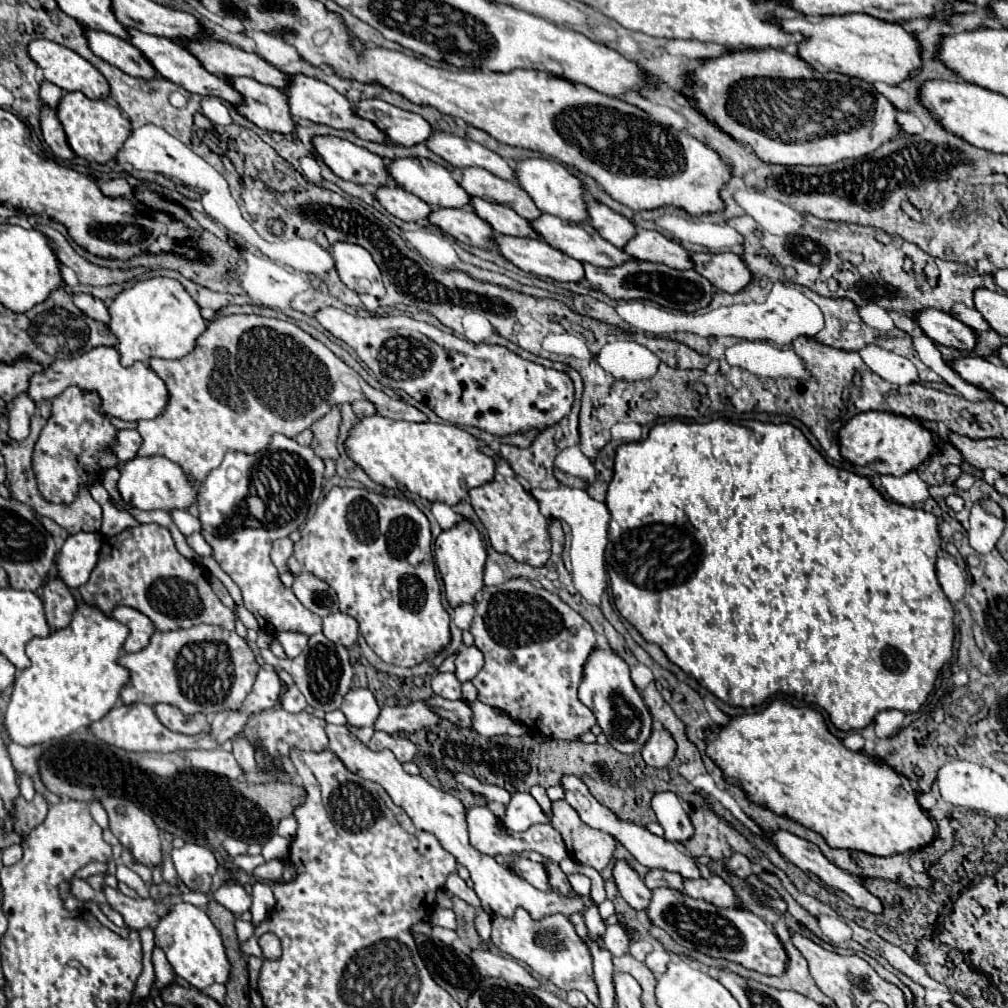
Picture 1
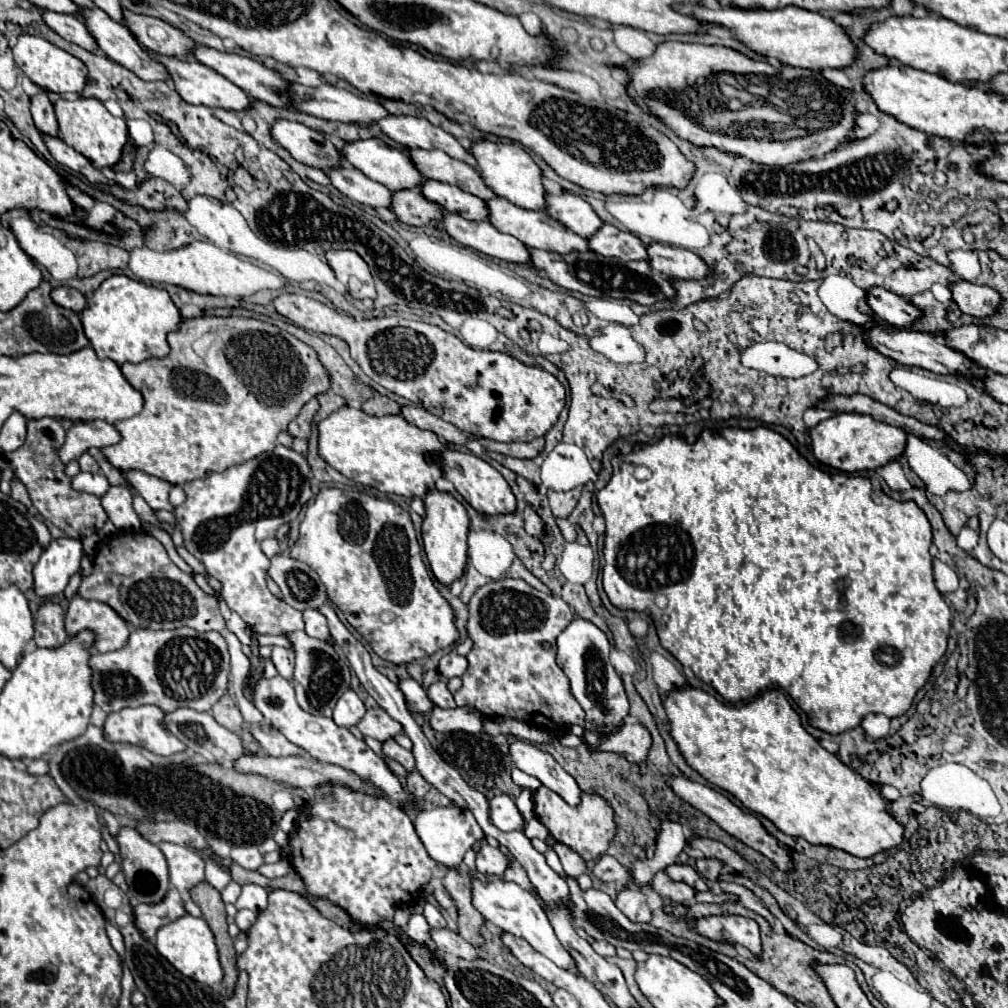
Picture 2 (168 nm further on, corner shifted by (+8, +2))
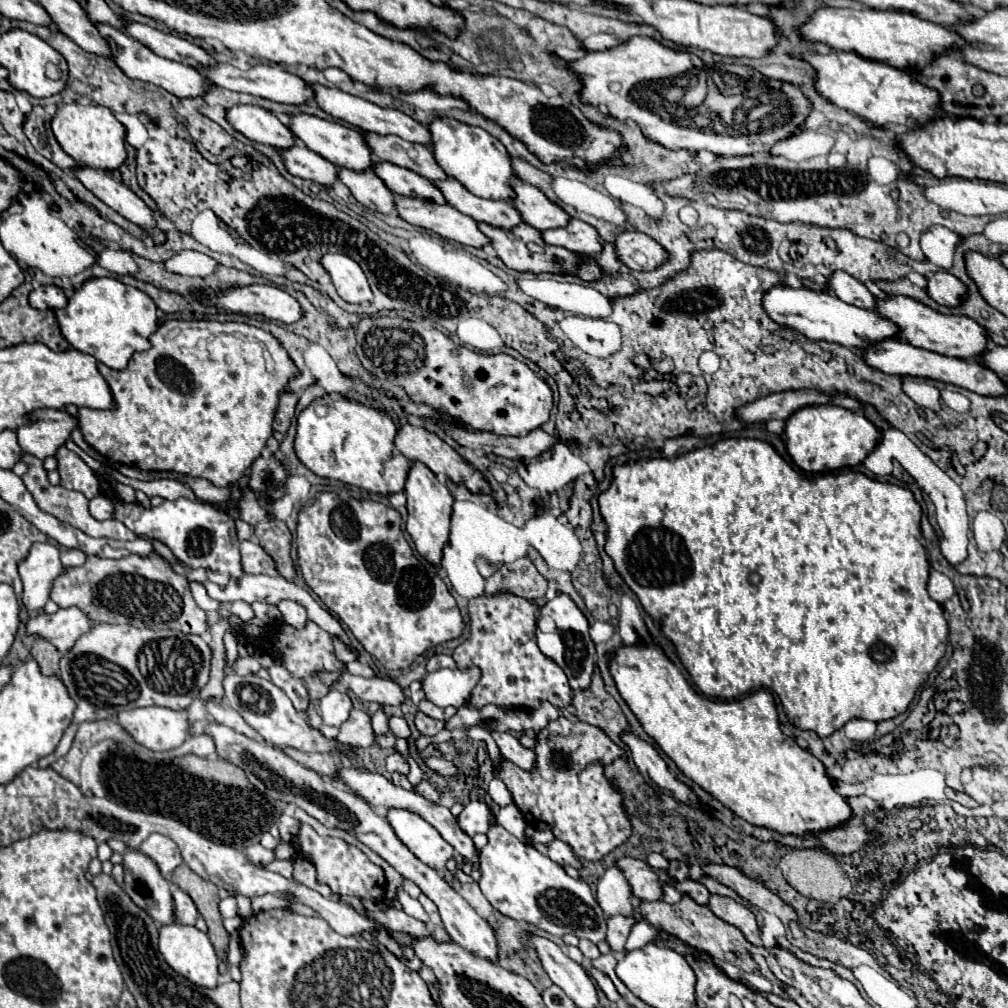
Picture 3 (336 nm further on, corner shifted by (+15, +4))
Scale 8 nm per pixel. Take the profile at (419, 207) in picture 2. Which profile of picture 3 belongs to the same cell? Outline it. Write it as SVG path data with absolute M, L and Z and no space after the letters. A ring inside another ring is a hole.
M338 168L338 180L348 186L350 194L368 210L390 214L394 208L394 194L372 172L352 172L350 168Z

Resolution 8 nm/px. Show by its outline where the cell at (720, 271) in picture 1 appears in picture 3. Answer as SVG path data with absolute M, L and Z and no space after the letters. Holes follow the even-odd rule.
M624 230L614 240L618 260L630 270L654 270L668 260L666 250L638 230Z

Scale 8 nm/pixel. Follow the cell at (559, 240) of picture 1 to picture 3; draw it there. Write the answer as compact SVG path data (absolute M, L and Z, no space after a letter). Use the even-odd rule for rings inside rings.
M446 178L432 182L436 188L440 188L444 200L460 210L462 214L474 218L476 222L486 222L496 228L514 228L522 222L516 208L506 200L486 200L478 198L472 192L468 192L458 180Z

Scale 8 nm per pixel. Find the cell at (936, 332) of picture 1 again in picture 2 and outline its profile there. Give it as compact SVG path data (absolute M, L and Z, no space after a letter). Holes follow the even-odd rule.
M885 288L869 290L867 302L871 310L877 314L877 318L897 328L911 328L917 320L923 318L923 310L917 308L911 300L891 294Z

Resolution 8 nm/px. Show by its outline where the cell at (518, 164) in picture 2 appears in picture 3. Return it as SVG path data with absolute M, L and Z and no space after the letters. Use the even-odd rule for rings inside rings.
M434 116L428 124L428 130L432 136L430 146L434 160L450 178L456 178L466 190L470 190L474 196L480 198L510 200L514 196L510 188L510 178L514 178L510 156L494 136L490 136L482 128L462 124L448 116Z

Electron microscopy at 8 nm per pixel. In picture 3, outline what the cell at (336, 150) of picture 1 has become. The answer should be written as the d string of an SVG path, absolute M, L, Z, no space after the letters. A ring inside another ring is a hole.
M236 104L226 110L226 120L248 140L274 146L278 150L292 146L292 132L268 110L250 104Z

